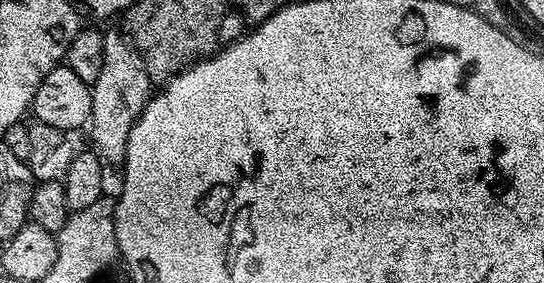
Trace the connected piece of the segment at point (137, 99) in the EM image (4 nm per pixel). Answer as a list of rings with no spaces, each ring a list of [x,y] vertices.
[[[106,31],[103,38],[103,66],[99,69],[99,78],[95,78],[95,82],[91,85],[93,101],[91,127],[88,129],[89,136],[93,139],[92,147],[109,166],[124,165],[131,126],[137,124],[137,119],[141,116],[141,111],[145,109],[145,103],[151,95],[151,81],[143,58],[134,48],[129,37],[120,31],[117,32]]]

